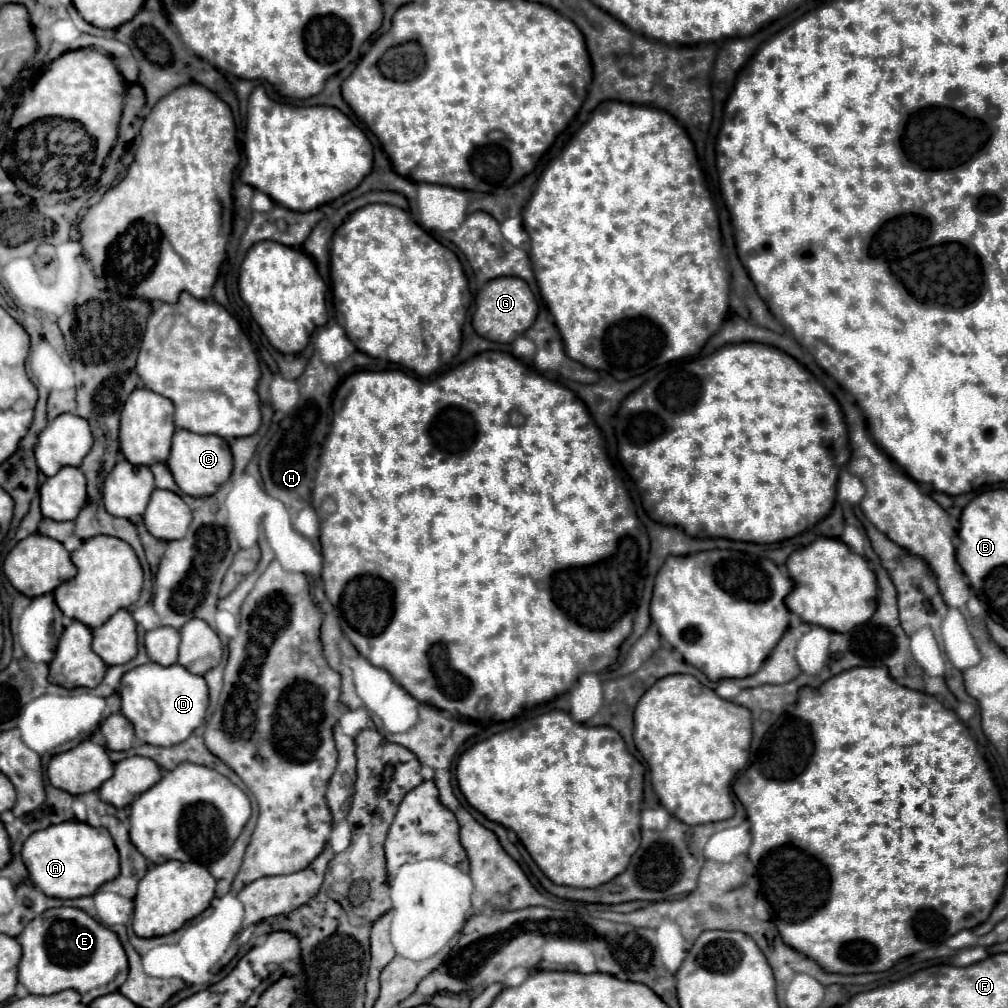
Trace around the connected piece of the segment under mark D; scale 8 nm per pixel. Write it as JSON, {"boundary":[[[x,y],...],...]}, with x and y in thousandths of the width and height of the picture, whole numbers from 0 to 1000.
{"boundary":[[[155,657],[141,659],[125,667],[121,671],[121,679],[123,685],[119,685],[119,692],[121,692],[119,706],[129,716],[133,716],[135,732],[139,732],[145,738],[175,740],[183,736],[202,716],[208,698],[206,679],[202,671],[188,669],[179,659],[171,659],[171,661],[155,661]]]}

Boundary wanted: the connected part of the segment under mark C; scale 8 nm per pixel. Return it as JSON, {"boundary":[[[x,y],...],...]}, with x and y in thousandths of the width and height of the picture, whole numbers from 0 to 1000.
{"boundary":[[[175,427],[171,435],[171,448],[165,456],[177,484],[187,492],[208,492],[230,470],[230,448],[222,435],[212,431],[192,431],[188,427]]]}

